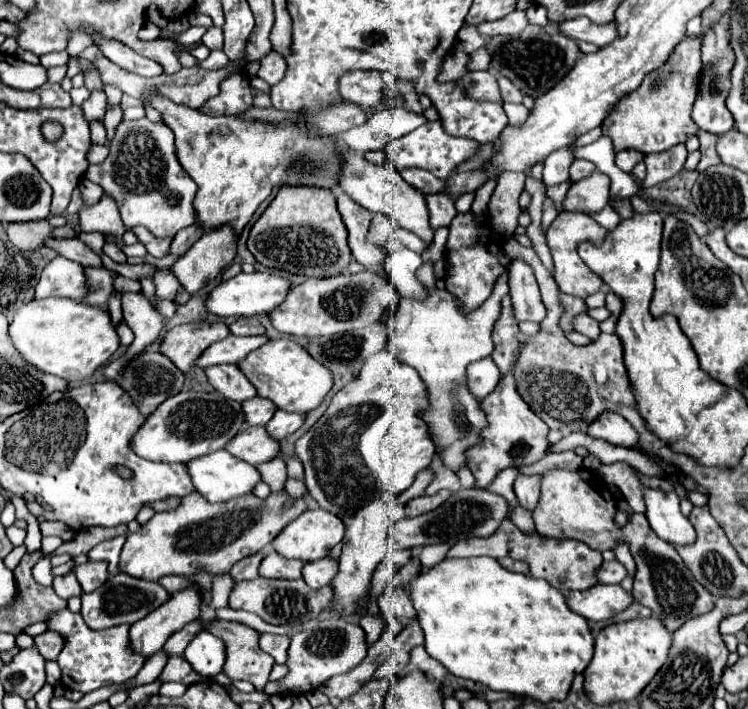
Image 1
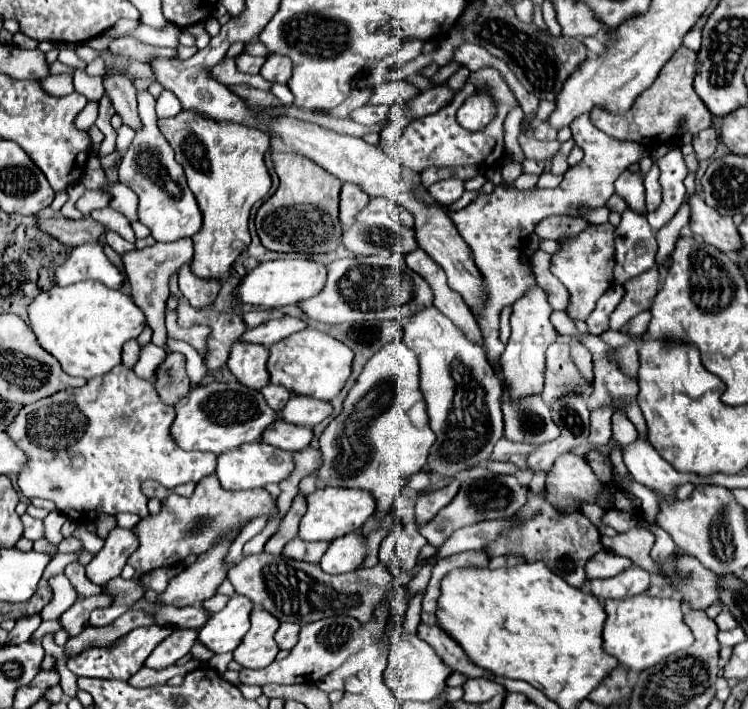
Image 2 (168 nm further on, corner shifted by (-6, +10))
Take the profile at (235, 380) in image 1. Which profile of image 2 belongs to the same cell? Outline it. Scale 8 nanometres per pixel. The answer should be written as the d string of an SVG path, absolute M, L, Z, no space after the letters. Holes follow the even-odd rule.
M235 343L231 347L227 367L241 385L247 385L249 389L259 391L261 387L265 387L269 383L269 373L265 369L267 355L269 355L267 349L261 345Z

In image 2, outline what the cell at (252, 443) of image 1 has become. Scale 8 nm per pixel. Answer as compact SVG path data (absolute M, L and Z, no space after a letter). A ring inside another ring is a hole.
M277 417L261 435L263 443L269 443L273 447L279 447L283 451L301 451L311 441L311 429L309 427L297 427L291 423L285 423L281 417Z

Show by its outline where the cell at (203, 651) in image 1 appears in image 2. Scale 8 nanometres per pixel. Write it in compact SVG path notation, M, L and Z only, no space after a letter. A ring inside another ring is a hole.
M233 595L227 607L215 613L199 631L199 641L213 653L229 653L241 643L249 629L249 611L253 603L247 597Z

